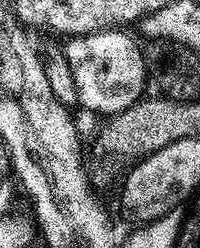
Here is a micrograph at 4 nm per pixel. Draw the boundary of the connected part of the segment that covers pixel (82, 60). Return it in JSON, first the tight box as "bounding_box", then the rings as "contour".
{"bounding_box":[64,30,150,114],"contour":[[[105,30],[103,32],[88,32],[84,36],[74,36],[65,39],[64,60],[68,63],[68,72],[72,75],[72,84],[76,87],[76,96],[84,108],[92,112],[108,112],[115,114],[126,110],[145,95],[144,80],[149,79],[150,73],[146,67],[144,53],[140,46],[127,36],[124,30]]]}

